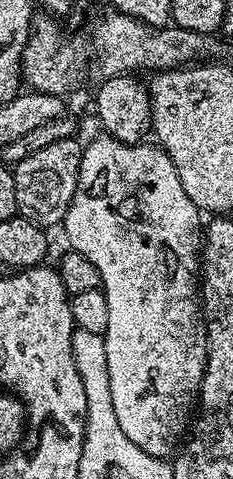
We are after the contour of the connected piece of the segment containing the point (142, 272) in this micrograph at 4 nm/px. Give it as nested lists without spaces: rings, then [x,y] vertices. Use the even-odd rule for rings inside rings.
[[[100,134],[97,140],[86,144],[84,156],[80,159],[80,177],[76,190],[72,205],[64,215],[62,231],[68,235],[67,247],[71,251],[82,254],[82,258],[90,258],[90,262],[98,266],[106,306],[110,306],[110,326],[106,326],[103,337],[106,342],[106,370],[110,370],[110,402],[114,402],[114,414],[118,417],[118,426],[122,426],[122,434],[126,434],[126,438],[130,438],[130,442],[134,442],[134,446],[138,446],[146,454],[161,458],[171,457],[177,451],[185,435],[186,425],[193,415],[200,383],[204,377],[204,367],[208,361],[208,335],[202,319],[202,304],[198,299],[198,269],[202,264],[201,209],[196,208],[194,202],[190,202],[190,198],[186,198],[186,190],[182,190],[178,170],[174,170],[174,162],[170,162],[163,148],[152,142],[124,144],[107,134]]]

